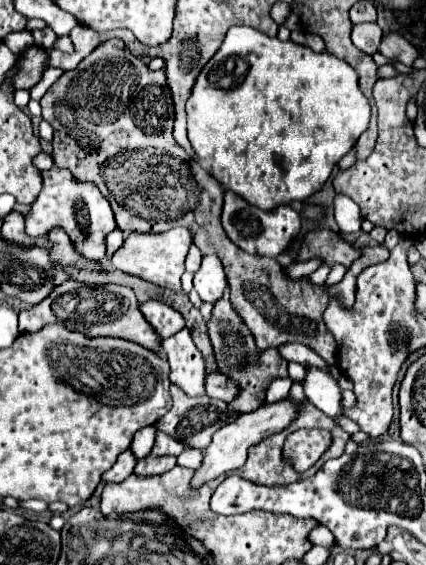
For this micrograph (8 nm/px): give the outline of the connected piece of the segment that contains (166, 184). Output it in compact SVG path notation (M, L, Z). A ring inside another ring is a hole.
M112 40L102 42L102 44L100 44L90 56L86 56L74 70L64 72L64 74L56 80L56 84L52 84L50 90L42 96L40 104L42 104L42 118L44 118L46 122L50 122L52 128L54 128L54 140L52 140L52 146L54 146L54 150L52 150L54 164L56 164L58 168L70 170L72 176L74 176L78 182L92 182L92 184L96 184L98 190L102 192L102 196L106 196L106 200L110 200L110 206L112 206L114 216L116 216L116 224L118 224L118 228L120 228L122 232L154 232L154 234L160 234L160 232L168 232L168 230L172 230L172 228L176 228L176 226L188 228L190 234L194 236L194 244L198 246L198 250L200 250L202 254L216 254L216 256L222 260L222 266L224 266L224 272L226 272L226 280L228 280L228 286L230 286L232 306L234 306L236 314L242 318L244 326L250 328L258 350L280 348L282 344L288 344L288 342L302 342L302 344L314 348L330 366L336 364L334 336L330 336L330 330L326 328L322 314L324 314L324 310L328 308L328 304L330 304L332 298L338 298L344 308L352 308L352 304L354 304L354 294L356 294L356 278L358 278L358 274L360 274L364 268L372 266L372 264L378 264L378 262L382 262L382 260L388 260L389 251L386 250L384 244L374 246L374 248L370 248L370 246L368 246L368 248L362 248L362 256L352 262L352 266L348 268L348 272L346 272L346 276L342 278L342 282L338 282L338 284L334 284L334 286L326 286L326 284L316 286L316 284L312 284L306 276L304 276L304 278L298 278L298 280L292 280L292 278L286 274L286 270L280 266L278 260L274 260L274 258L262 258L262 256L250 256L250 254L246 254L242 248L238 248L238 246L226 236L226 232L224 232L224 228L222 228L222 224L220 224L224 188L200 166L198 160L190 158L190 156L186 154L186 150L182 150L182 146L176 144L176 140L174 140L174 136L172 136L172 130L174 130L174 104L172 104L172 92L170 92L170 86L168 86L166 70L162 68L162 70L158 70L158 72L150 72L150 68L148 68L138 56L130 54L130 52L128 52L124 46L120 46L120 42L116 42L116 40L114 40L114 42L112 42Z

